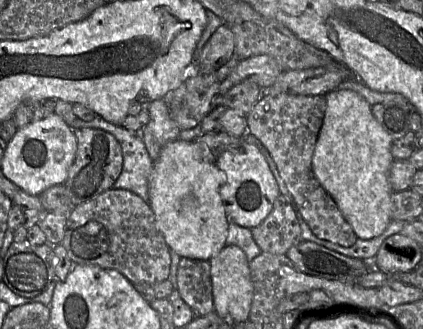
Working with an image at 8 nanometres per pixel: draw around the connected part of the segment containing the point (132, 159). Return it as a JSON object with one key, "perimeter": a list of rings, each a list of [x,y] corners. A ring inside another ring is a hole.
{"perimeter":[[[95,115],[92,120],[88,121],[76,118],[72,127],[73,129],[97,128],[112,134],[119,142],[123,155],[123,169],[113,187],[129,190],[148,202],[149,177],[154,161],[145,143],[134,132],[122,125],[113,124],[100,115]]]}

